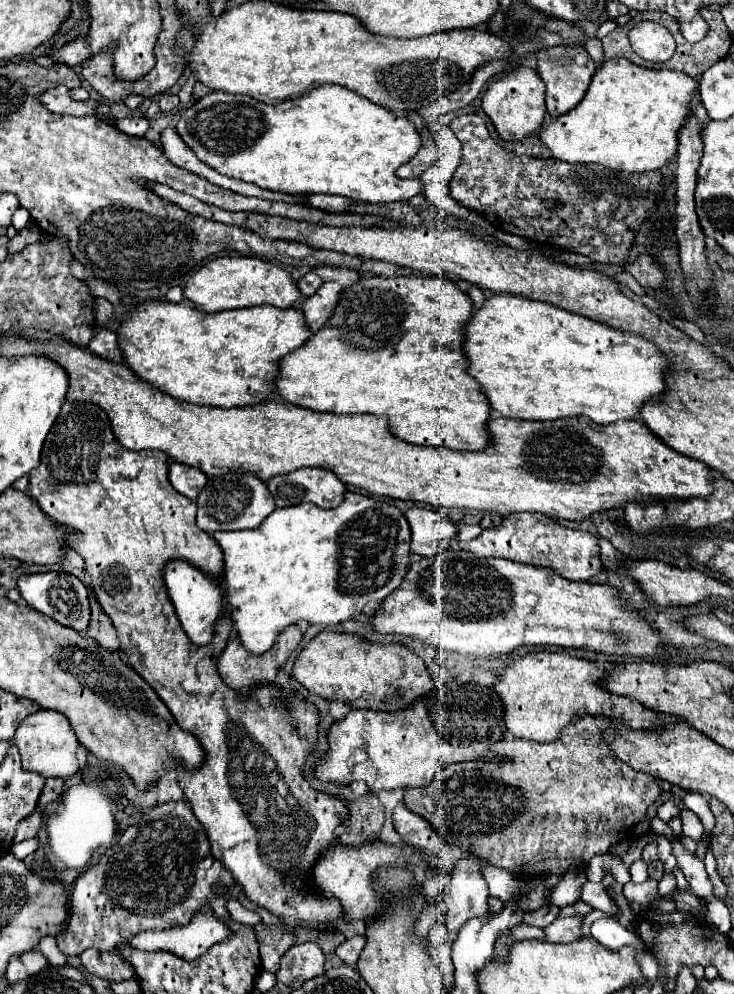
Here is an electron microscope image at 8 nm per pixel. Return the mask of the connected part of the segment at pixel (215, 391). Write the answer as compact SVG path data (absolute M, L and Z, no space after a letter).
M153 300L141 302L127 312L125 322L119 328L119 346L129 368L149 384L157 386L161 392L195 404L233 408L255 406L275 396L279 360L283 360L297 346L303 346L311 336L313 332L307 330L307 322L303 322L303 314L299 314L299 308L281 310L265 304L255 308L205 314L195 310L193 304L187 300L179 304Z

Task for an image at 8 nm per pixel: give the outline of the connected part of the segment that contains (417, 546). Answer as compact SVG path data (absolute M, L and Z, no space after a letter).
M411 508L405 512L411 526L411 550L419 556L445 552L457 538L457 524L431 508Z

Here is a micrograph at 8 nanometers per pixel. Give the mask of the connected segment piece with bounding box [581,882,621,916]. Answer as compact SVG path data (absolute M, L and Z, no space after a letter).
M585 882L583 888L581 888L581 900L587 902L587 904L591 904L595 910L605 912L607 916L619 916L619 914L621 914L619 904L615 904L615 902L609 898L609 894L607 894L607 890L603 888L601 882L599 882L599 884Z

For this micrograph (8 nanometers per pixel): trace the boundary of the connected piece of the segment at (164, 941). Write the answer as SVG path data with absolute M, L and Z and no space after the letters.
M199 910L187 926L171 930L143 932L131 942L143 950L167 950L181 958L193 960L205 954L213 944L227 938L227 926L217 920L209 910Z

